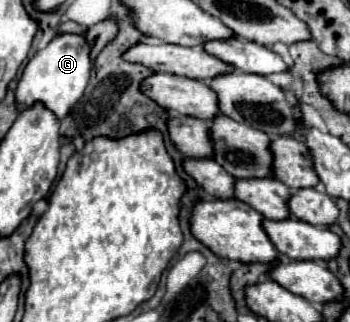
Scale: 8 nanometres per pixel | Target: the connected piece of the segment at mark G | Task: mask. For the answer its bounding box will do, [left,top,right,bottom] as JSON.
[16,34,92,118]

